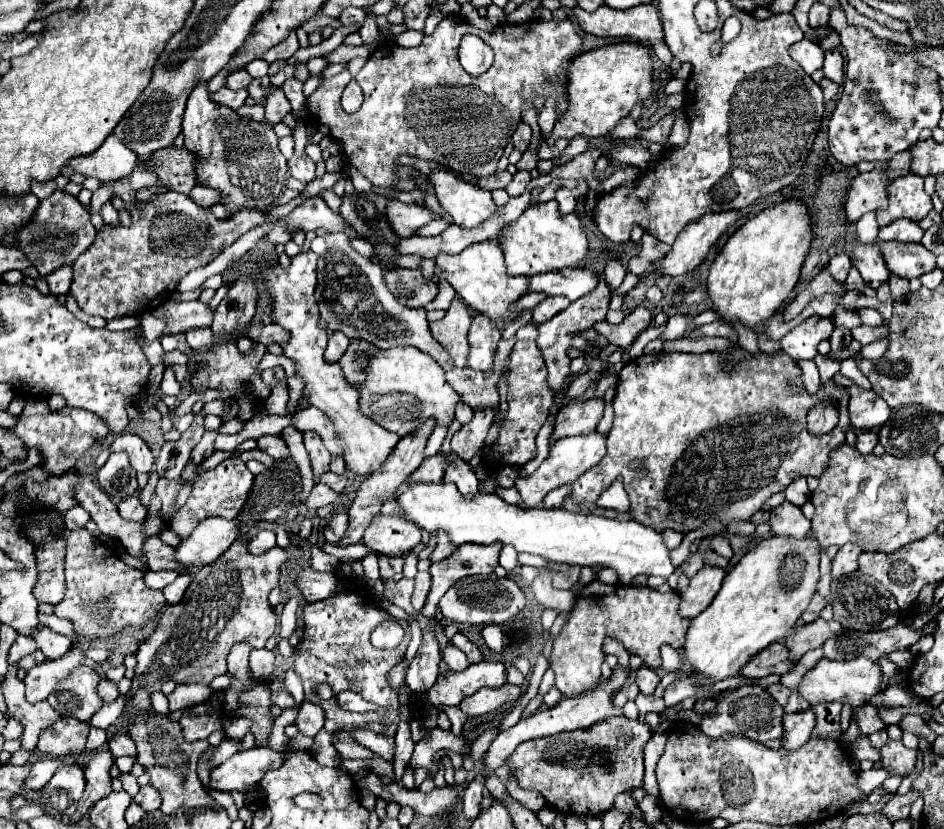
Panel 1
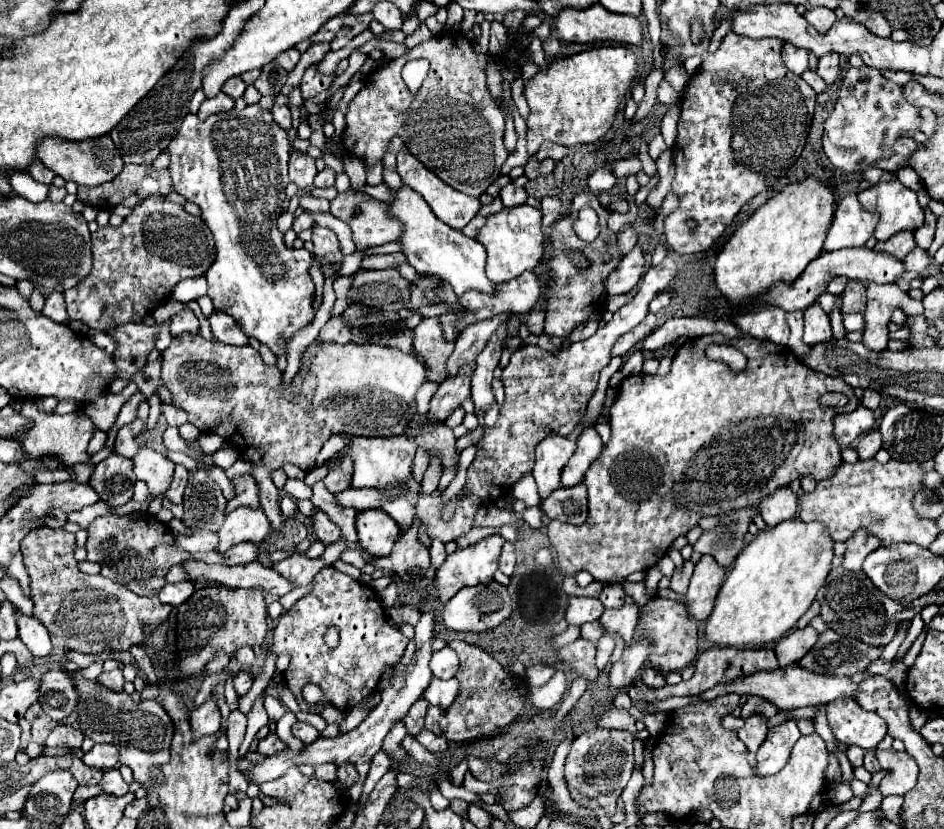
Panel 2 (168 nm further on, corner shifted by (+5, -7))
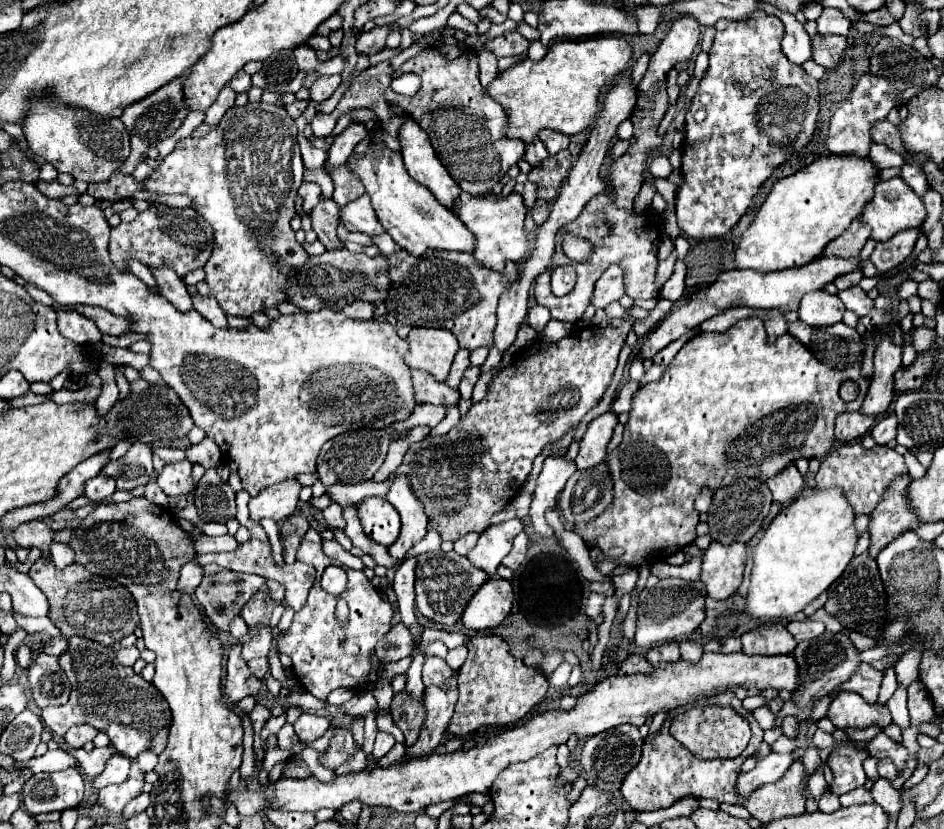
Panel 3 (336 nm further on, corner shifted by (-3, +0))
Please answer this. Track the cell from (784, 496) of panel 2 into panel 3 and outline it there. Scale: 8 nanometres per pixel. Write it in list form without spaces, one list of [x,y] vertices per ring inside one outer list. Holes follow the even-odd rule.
[[[789,464],[787,468],[783,468],[783,472],[779,472],[779,476],[767,480],[767,486],[773,492],[773,500],[781,504],[789,504],[805,488],[803,476],[799,474],[795,464]]]

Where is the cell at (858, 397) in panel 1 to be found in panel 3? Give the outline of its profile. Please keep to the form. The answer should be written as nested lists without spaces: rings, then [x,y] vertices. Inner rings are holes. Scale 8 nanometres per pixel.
[[[845,412],[835,422],[835,440],[839,444],[847,444],[859,440],[863,434],[869,432],[875,418],[863,416],[861,412]]]

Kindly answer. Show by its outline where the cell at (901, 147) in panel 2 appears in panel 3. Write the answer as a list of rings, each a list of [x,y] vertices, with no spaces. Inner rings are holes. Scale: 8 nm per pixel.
[[[881,120],[879,124],[875,124],[873,132],[871,132],[871,138],[873,142],[879,142],[879,144],[885,144],[889,146],[891,150],[903,154],[905,152],[905,146],[901,142],[901,136],[899,136],[899,130],[897,126],[893,126],[889,120]]]

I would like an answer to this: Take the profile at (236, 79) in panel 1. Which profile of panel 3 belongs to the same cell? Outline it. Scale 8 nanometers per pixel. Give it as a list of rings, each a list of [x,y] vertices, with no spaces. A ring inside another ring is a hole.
[[[237,72],[237,76],[229,82],[229,88],[233,88],[235,92],[247,92],[251,88],[251,76],[247,72]]]

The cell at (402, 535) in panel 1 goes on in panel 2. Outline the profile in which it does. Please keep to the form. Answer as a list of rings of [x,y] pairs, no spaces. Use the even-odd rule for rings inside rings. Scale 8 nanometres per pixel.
[[[383,509],[361,511],[355,521],[359,545],[373,557],[387,557],[401,537],[399,525]]]

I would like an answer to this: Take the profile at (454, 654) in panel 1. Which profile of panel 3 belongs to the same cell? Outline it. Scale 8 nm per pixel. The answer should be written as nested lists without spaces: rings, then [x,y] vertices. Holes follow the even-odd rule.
[[[459,646],[459,648],[449,650],[449,654],[447,654],[447,658],[445,658],[445,662],[447,662],[453,670],[459,670],[465,660],[467,660],[467,648],[465,648],[465,646]]]

